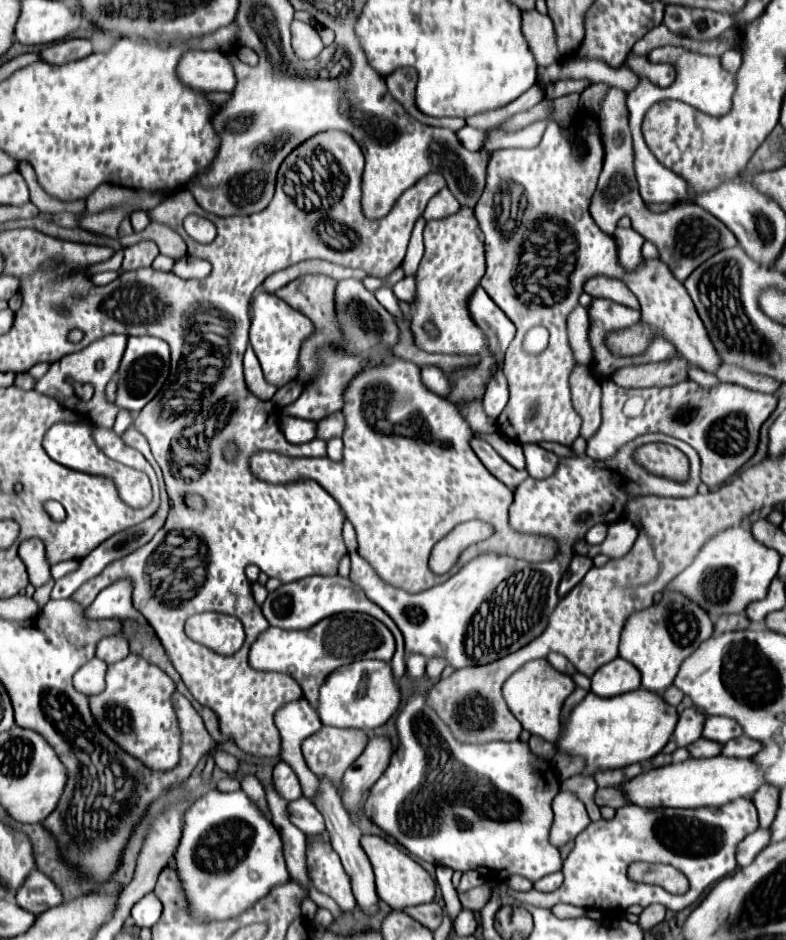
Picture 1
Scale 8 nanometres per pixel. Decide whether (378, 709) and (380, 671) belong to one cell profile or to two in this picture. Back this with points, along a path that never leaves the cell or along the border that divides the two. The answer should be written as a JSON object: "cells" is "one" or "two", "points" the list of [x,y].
{"cells":"one","points":[[382,690]]}

